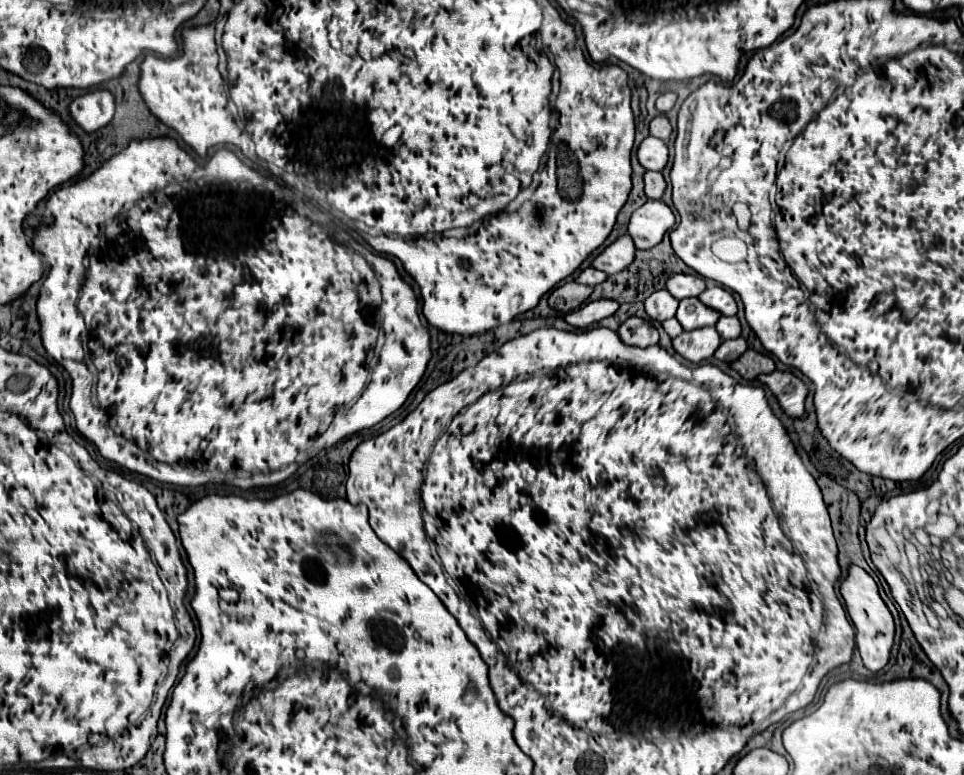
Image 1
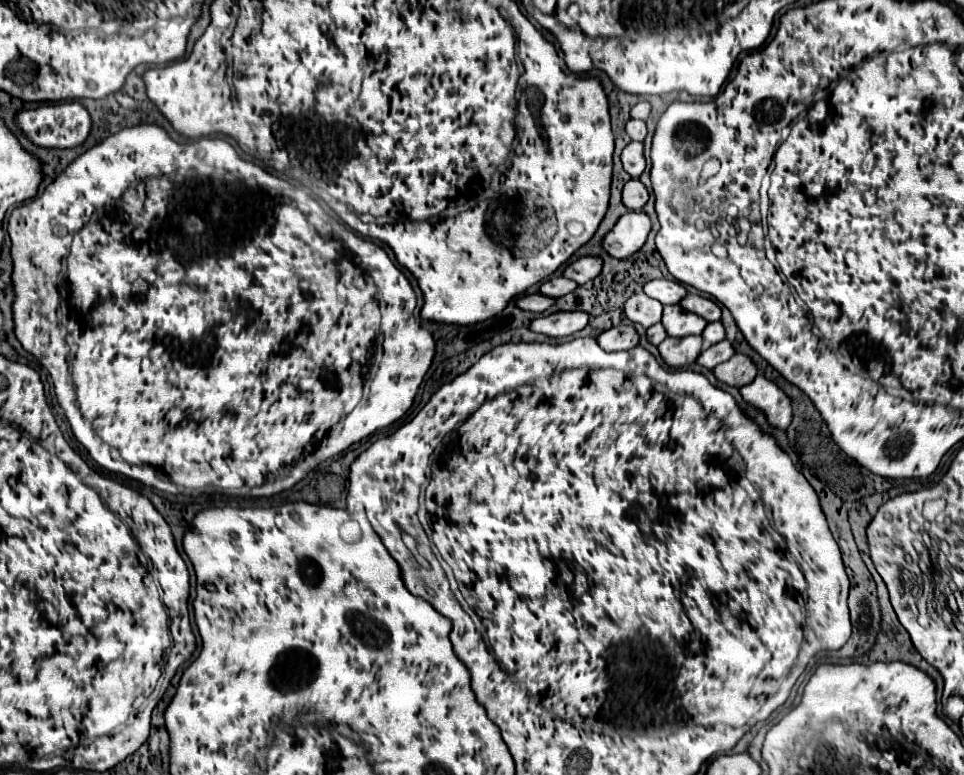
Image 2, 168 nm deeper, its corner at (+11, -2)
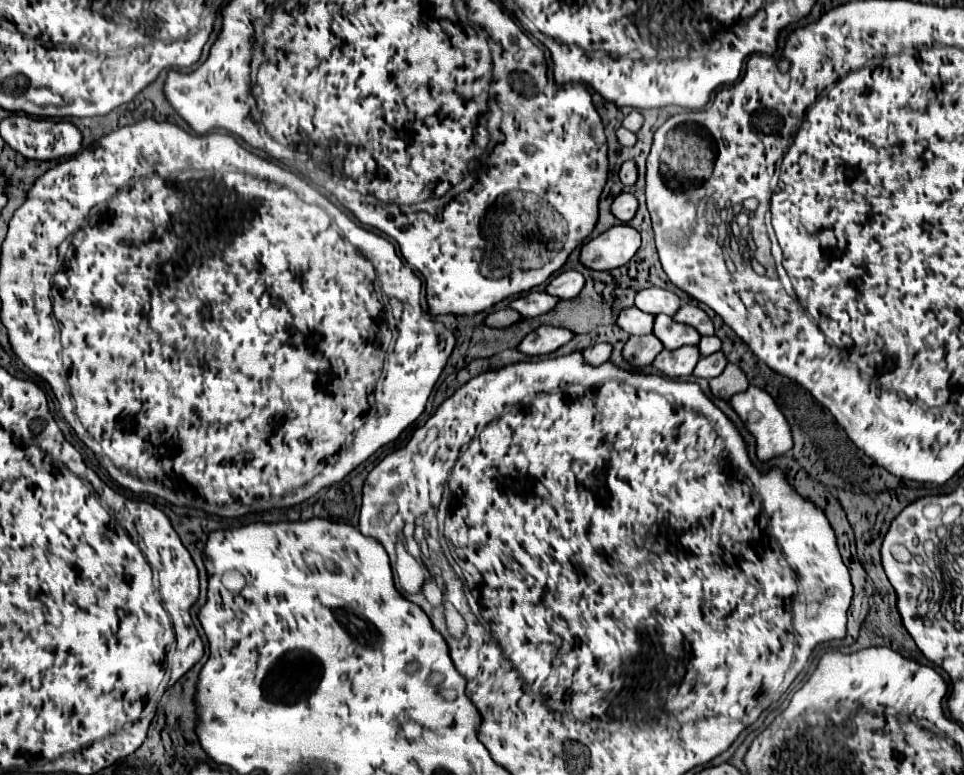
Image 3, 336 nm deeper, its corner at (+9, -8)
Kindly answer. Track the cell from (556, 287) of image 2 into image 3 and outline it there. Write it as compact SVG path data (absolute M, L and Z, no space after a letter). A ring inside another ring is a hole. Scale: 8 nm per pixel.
M532 291L532 293L512 301L510 307L516 309L522 317L538 317L538 315L552 311L558 301L560 301L558 297L546 295L546 291Z

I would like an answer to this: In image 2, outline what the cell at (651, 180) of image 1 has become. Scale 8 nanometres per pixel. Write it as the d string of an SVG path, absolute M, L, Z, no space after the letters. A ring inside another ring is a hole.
M630 179L624 189L622 189L622 203L630 209L630 211L638 211L642 209L642 205L648 201L648 191L646 187L638 181L638 179Z

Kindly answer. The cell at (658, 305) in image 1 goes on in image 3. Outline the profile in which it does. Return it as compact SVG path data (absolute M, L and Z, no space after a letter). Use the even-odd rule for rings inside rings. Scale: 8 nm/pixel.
M628 307L620 311L618 325L630 335L648 335L654 327L654 315L638 311L636 307Z

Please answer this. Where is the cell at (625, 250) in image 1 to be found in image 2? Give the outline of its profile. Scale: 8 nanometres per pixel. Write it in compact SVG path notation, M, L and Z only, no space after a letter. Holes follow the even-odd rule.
M582 257L574 263L570 263L564 271L562 277L576 281L578 285L584 285L588 281L592 281L602 269L602 259L600 257Z

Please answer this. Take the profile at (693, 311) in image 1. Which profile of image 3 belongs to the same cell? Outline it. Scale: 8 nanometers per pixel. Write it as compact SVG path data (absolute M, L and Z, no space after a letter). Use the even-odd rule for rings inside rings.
M656 315L654 335L664 343L666 349L678 349L682 345L698 345L700 341L700 335L692 327L686 327L684 323L674 323L674 319L668 315Z

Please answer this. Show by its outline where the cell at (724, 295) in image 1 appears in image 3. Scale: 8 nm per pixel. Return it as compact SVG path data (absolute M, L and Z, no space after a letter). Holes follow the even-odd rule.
M682 305L674 315L674 319L686 325L692 325L700 335L714 335L712 319L706 315L706 311L702 311L696 305Z

